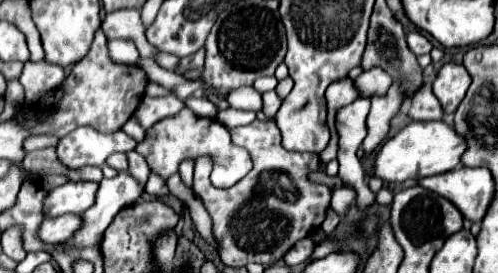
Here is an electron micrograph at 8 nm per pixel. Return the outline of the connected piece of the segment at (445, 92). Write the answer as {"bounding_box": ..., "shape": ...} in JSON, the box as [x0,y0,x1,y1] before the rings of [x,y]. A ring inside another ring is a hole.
{"bounding_box":[433,63,471,115],"shape":[[[445,63],[433,81],[433,93],[443,103],[447,115],[455,113],[457,105],[463,101],[467,87],[471,85],[471,75],[459,63]]]}

